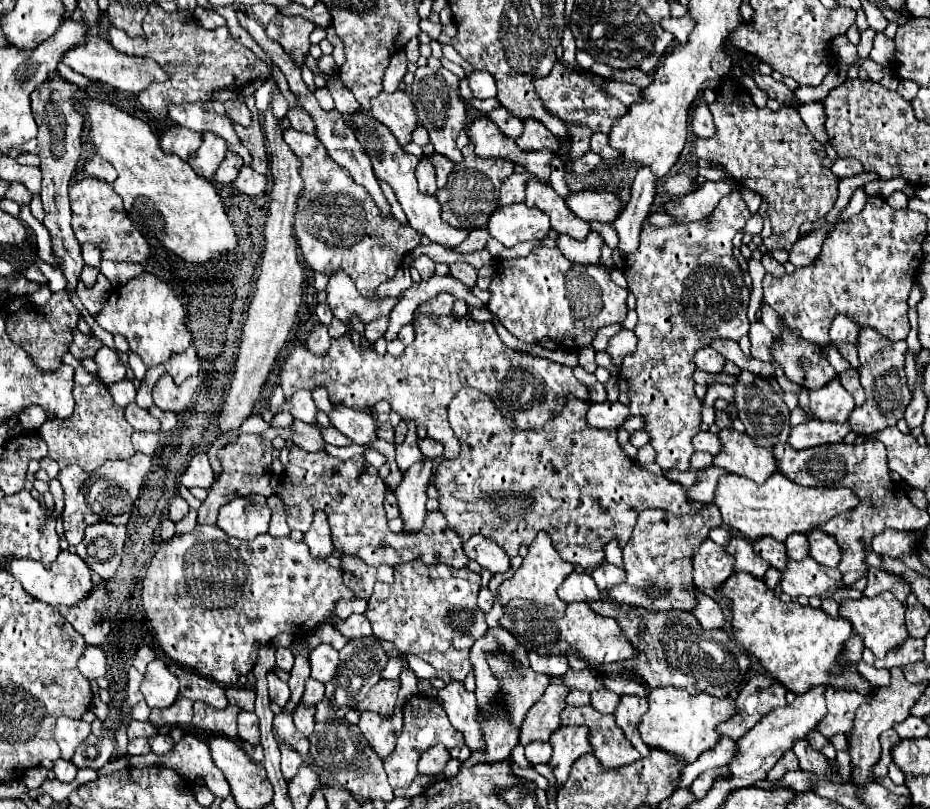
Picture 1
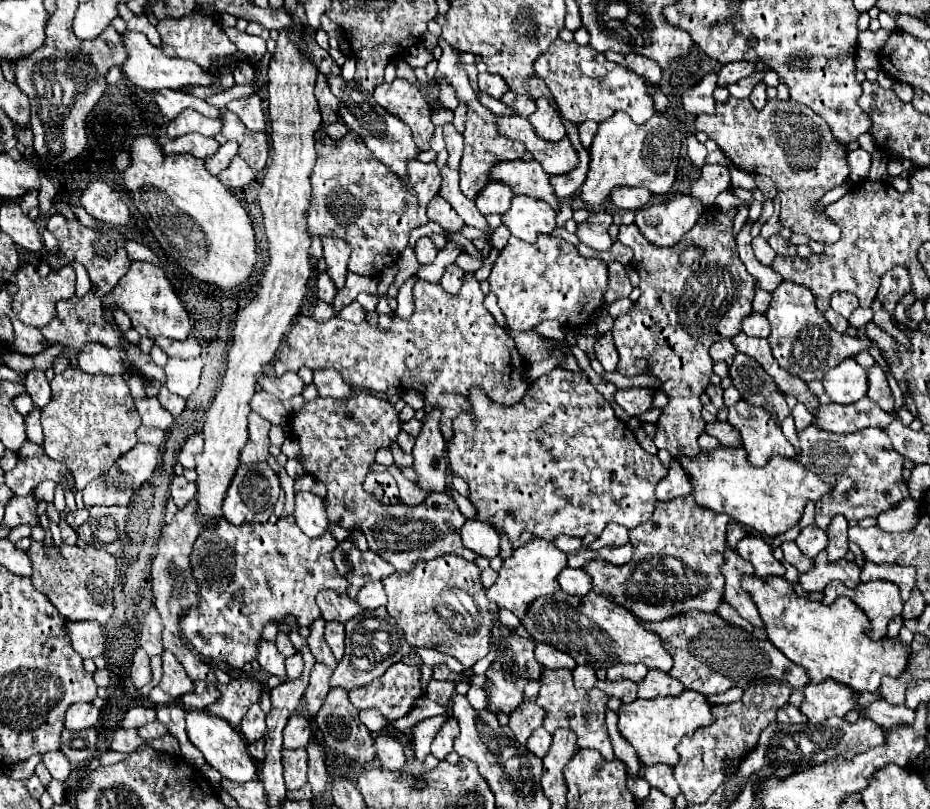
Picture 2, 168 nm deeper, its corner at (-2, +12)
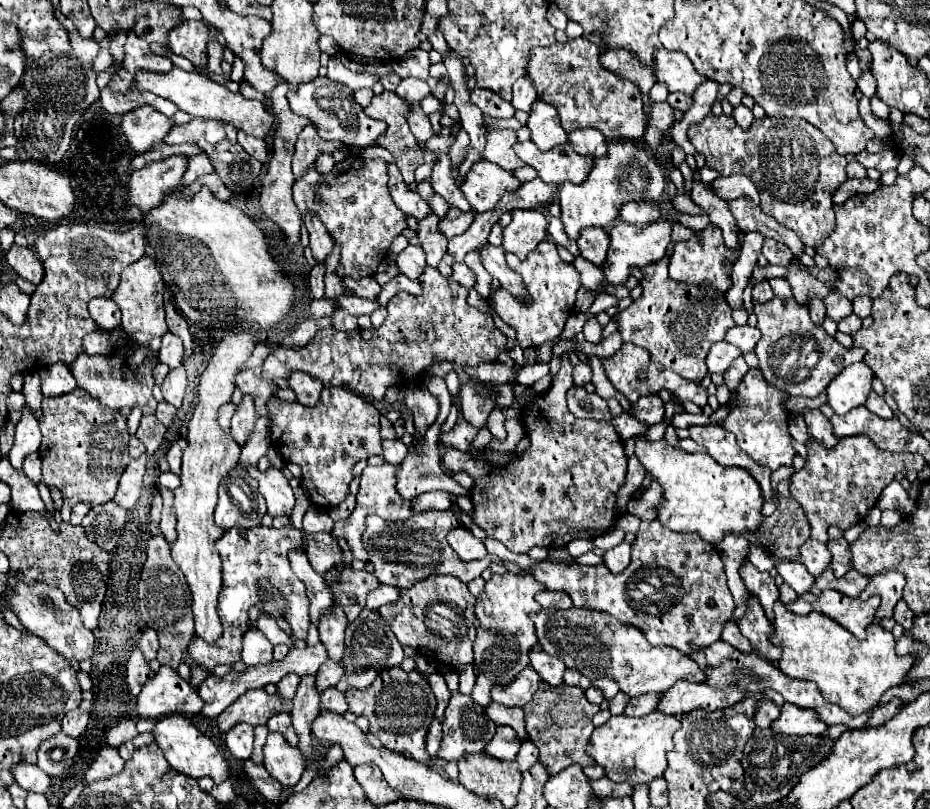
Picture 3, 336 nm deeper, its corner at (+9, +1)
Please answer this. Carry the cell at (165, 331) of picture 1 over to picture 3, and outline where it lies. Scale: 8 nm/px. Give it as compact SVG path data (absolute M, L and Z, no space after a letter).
M142 256L138 262L128 266L120 276L120 286L112 294L112 300L122 310L120 328L138 344L148 344L156 336L164 336L168 332L166 314L164 314L164 280L160 276L158 264L154 258Z

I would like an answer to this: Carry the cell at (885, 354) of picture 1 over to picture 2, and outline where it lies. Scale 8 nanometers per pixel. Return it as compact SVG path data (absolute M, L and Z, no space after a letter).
M859 307L859 309L855 309L855 313L849 317L849 323L851 323L855 329L865 329L871 319L873 319L873 311Z

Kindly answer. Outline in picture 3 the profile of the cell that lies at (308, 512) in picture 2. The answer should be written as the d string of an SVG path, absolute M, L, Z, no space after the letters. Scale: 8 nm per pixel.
M246 466L246 470L258 482L258 490L268 504L268 514L270 516L284 516L284 514L290 516L294 508L294 492L286 476L272 466L266 472L260 472L258 466Z

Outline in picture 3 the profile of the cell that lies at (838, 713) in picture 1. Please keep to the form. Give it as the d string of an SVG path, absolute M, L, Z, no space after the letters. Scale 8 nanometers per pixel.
M788 702L780 708L780 716L772 722L770 728L774 734L784 736L806 736L806 734L820 736L828 730L826 724L818 720L814 710L804 710Z

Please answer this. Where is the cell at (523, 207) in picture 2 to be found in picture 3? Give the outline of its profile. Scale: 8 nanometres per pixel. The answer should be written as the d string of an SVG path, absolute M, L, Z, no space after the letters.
M514 210L512 222L504 228L504 248L524 260L546 236L548 220L538 210Z

